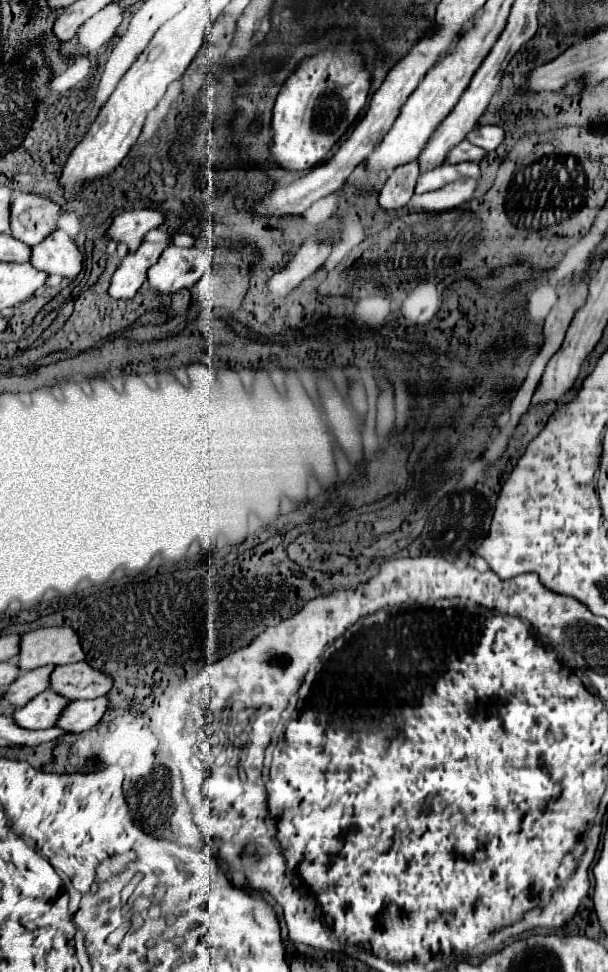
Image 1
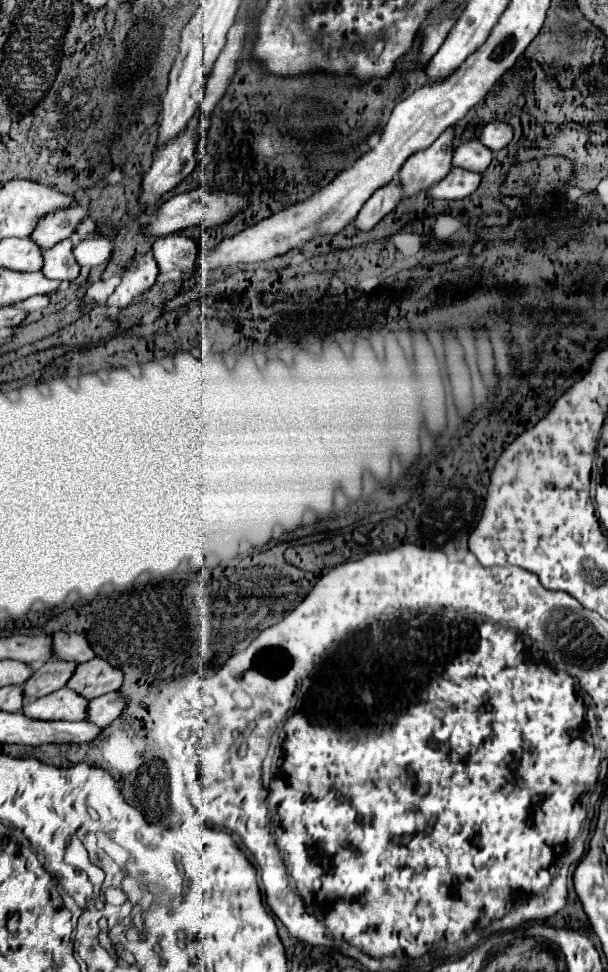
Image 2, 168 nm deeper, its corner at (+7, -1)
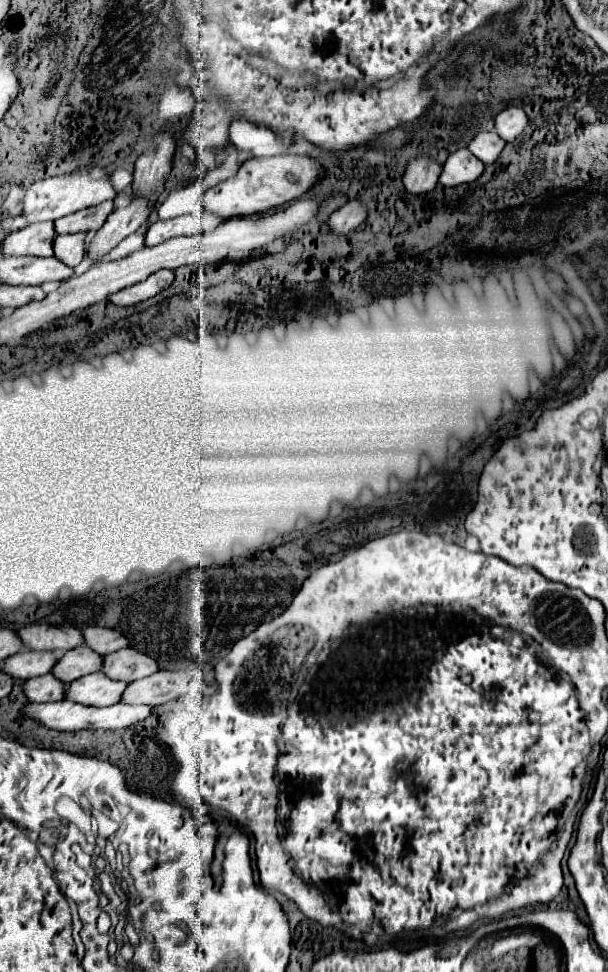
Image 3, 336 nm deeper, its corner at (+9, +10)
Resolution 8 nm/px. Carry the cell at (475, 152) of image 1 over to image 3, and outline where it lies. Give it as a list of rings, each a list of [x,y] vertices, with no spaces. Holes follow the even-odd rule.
[[[479,133],[479,135],[475,135],[473,139],[471,139],[471,143],[467,145],[467,149],[477,157],[477,159],[481,159],[485,165],[489,165],[489,163],[495,163],[497,161],[497,157],[499,157],[499,153],[503,151],[503,147],[505,147],[505,143],[503,143],[503,139],[497,135],[497,133]]]

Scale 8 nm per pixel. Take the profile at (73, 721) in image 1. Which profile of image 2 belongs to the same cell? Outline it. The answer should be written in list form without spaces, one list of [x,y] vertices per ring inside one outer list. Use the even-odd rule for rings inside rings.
[[[111,692],[99,698],[93,698],[89,702],[89,716],[87,720],[93,720],[97,726],[105,728],[109,726],[113,720],[117,720],[123,710],[127,708],[127,700],[121,692]]]

